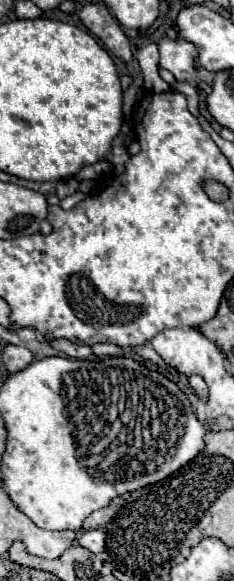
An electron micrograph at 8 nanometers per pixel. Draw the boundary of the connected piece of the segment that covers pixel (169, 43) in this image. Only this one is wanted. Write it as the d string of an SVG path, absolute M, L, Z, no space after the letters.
M162 35L162 39L158 41L160 47L160 61L158 67L160 69L168 69L178 81L188 81L194 87L198 87L200 81L204 83L212 83L212 73L204 71L204 69L196 69L194 67L194 57L196 57L196 49L192 43L178 39L168 39L166 35Z

